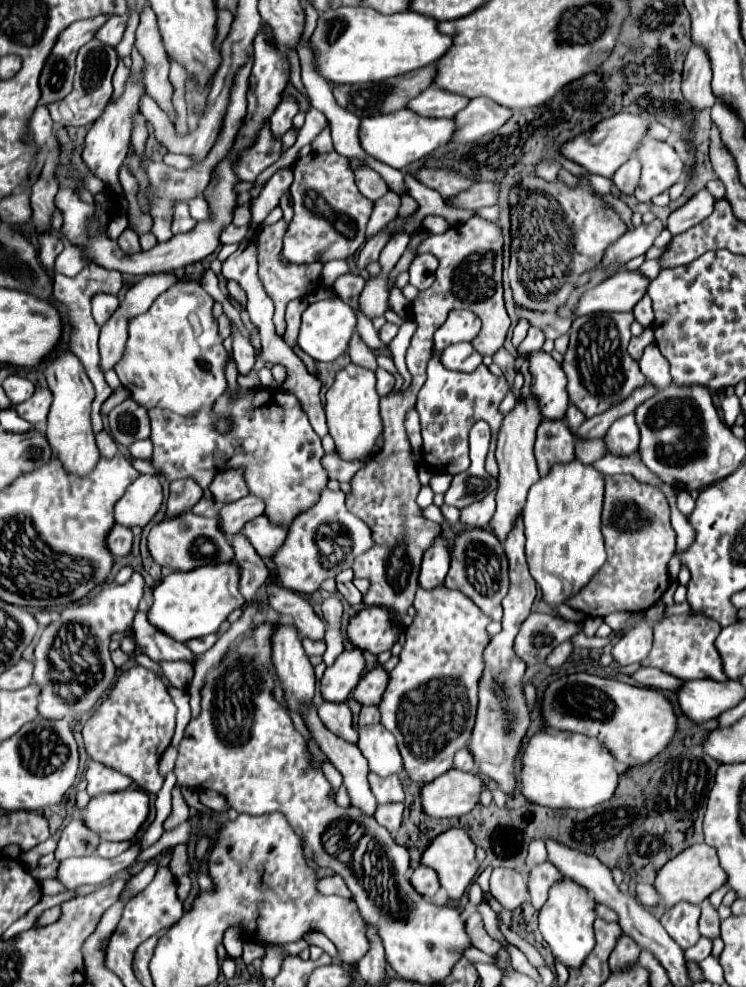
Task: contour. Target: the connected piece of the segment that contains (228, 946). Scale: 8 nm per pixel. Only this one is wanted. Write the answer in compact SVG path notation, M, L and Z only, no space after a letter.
M233 926L225 932L223 945L229 958L235 958L235 960L241 958L241 954L243 954L244 939L243 932L239 926Z

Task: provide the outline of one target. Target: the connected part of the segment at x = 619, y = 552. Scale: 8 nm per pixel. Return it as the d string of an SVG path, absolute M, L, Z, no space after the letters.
M631 474L605 476L601 532L605 538L607 562L589 580L589 584L565 604L585 616L601 618L617 610L643 612L651 608L667 590L667 564L677 550L677 534L669 522L669 506L665 496L655 486L639 482Z

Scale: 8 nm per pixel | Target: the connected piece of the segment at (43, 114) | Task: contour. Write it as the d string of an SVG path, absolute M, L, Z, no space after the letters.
M39 104L35 108L33 118L29 122L29 128L31 128L31 134L33 134L33 138L35 138L35 142L39 146L45 144L51 138L51 134L53 134L53 120L51 120L49 110L47 110L45 104Z

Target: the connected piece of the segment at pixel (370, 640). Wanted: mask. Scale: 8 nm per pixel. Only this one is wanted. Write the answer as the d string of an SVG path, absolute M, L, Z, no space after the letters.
M363 608L351 616L347 626L347 640L363 652L381 654L391 650L397 642L401 626L393 622L393 616L385 608Z

